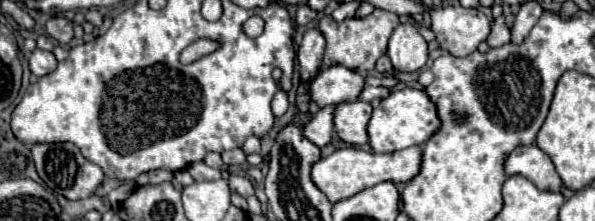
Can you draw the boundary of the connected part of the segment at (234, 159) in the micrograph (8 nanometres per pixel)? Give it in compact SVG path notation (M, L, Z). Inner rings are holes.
M243 149L225 151L221 157L223 157L225 165L245 165L245 153L243 153Z

